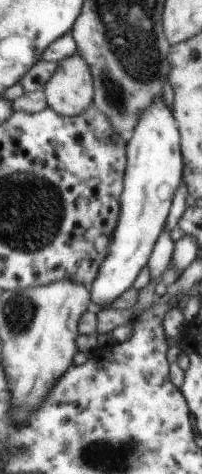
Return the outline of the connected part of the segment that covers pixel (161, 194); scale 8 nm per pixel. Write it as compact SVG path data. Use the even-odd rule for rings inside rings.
M155 100L139 116L138 126L135 126L132 137L126 143L127 166L119 220L107 248L107 256L99 267L98 277L89 288L92 308L97 310L111 307L113 300L134 286L137 275L149 262L153 247L163 232L181 176L185 176L180 132L177 132L175 117L163 102L165 100Z

